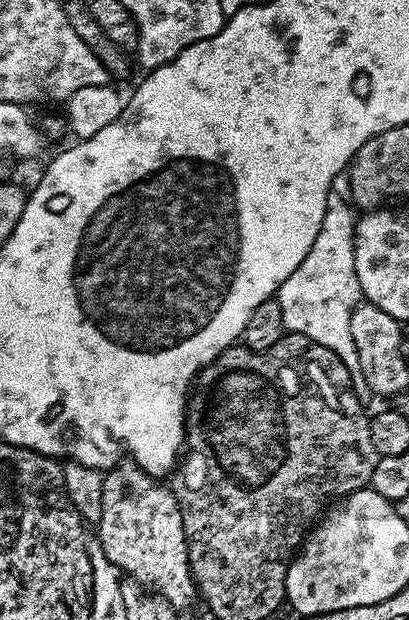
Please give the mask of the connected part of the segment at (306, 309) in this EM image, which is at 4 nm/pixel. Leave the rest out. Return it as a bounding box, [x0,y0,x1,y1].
[275,192,371,400]

